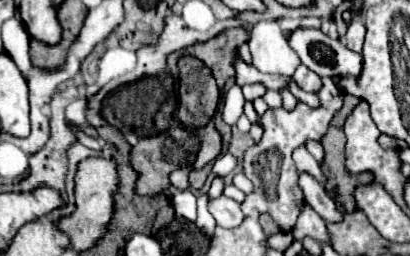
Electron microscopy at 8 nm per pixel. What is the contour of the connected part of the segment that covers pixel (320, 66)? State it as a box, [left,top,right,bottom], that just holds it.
[287,28,361,76]

